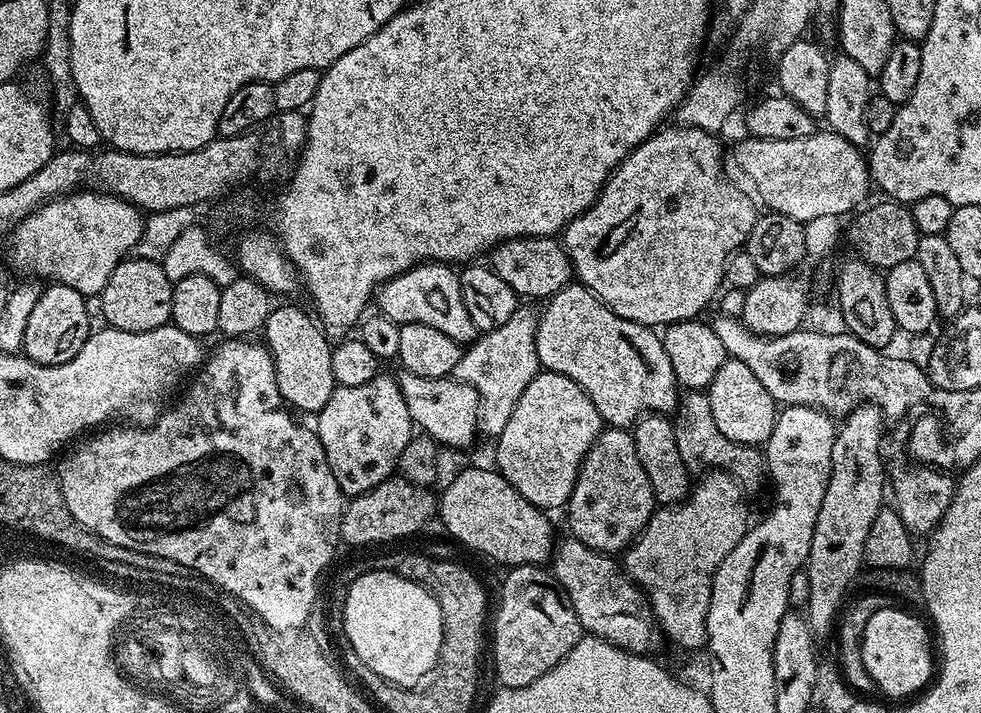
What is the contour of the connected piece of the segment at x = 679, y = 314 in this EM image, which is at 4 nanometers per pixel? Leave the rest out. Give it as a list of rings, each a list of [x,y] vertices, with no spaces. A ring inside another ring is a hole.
[[[683,126],[661,127],[647,140],[644,140],[632,153],[626,157],[618,167],[612,171],[598,198],[581,216],[576,216],[564,225],[562,243],[566,254],[572,259],[572,271],[575,279],[592,293],[614,314],[626,318],[630,322],[647,324],[649,326],[667,326],[679,320],[695,320],[701,315],[700,311],[708,303],[717,299],[724,284],[724,267],[737,252],[747,245],[750,230],[754,230],[754,222],[758,215],[758,204],[751,195],[747,196],[740,188],[735,188],[724,177],[724,160],[720,157],[720,144],[715,135],[706,130],[686,128]]]

